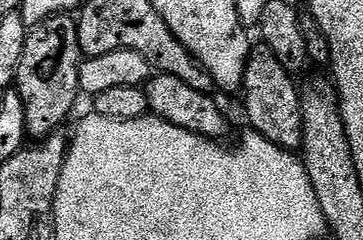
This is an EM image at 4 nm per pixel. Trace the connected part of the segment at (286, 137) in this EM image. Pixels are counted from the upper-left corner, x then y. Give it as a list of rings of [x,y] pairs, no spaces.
[[[262,44],[252,45],[241,91],[243,106],[247,109],[248,120],[251,121],[249,123],[250,129],[257,131],[261,136],[265,136],[265,140],[277,144],[282,150],[292,152],[298,151],[303,145],[303,117],[299,111],[301,90],[298,85],[295,87],[295,81],[296,79],[281,64],[281,60],[277,60],[277,56],[273,56],[273,48]]]

